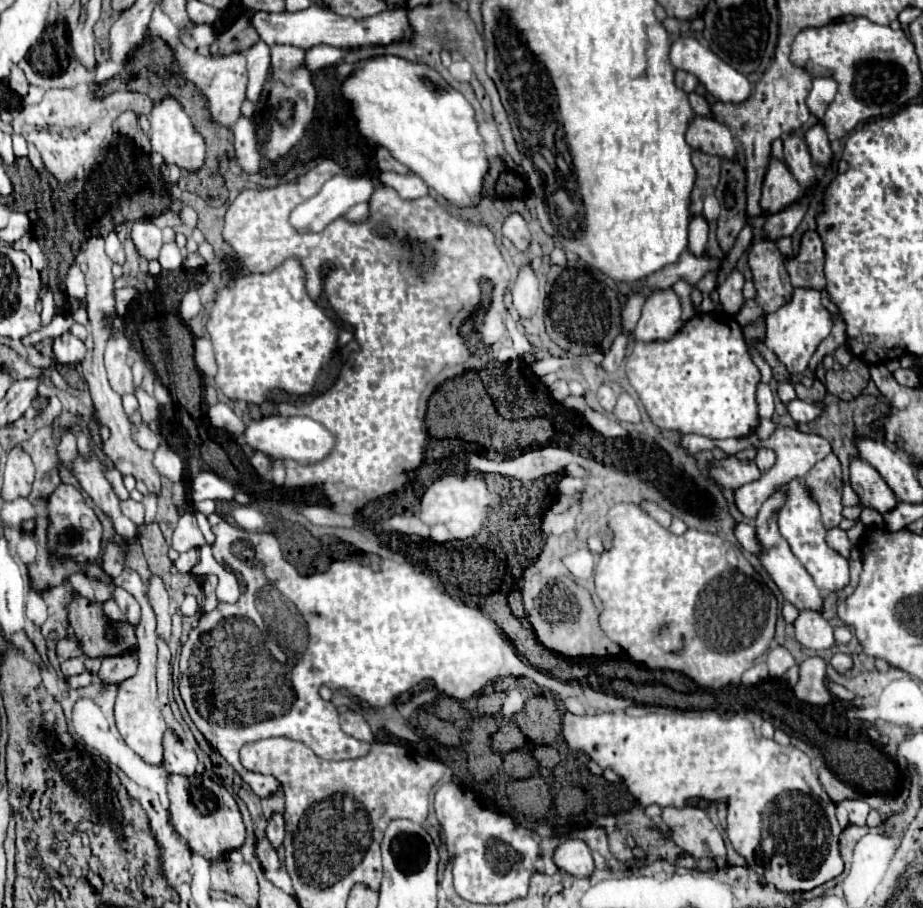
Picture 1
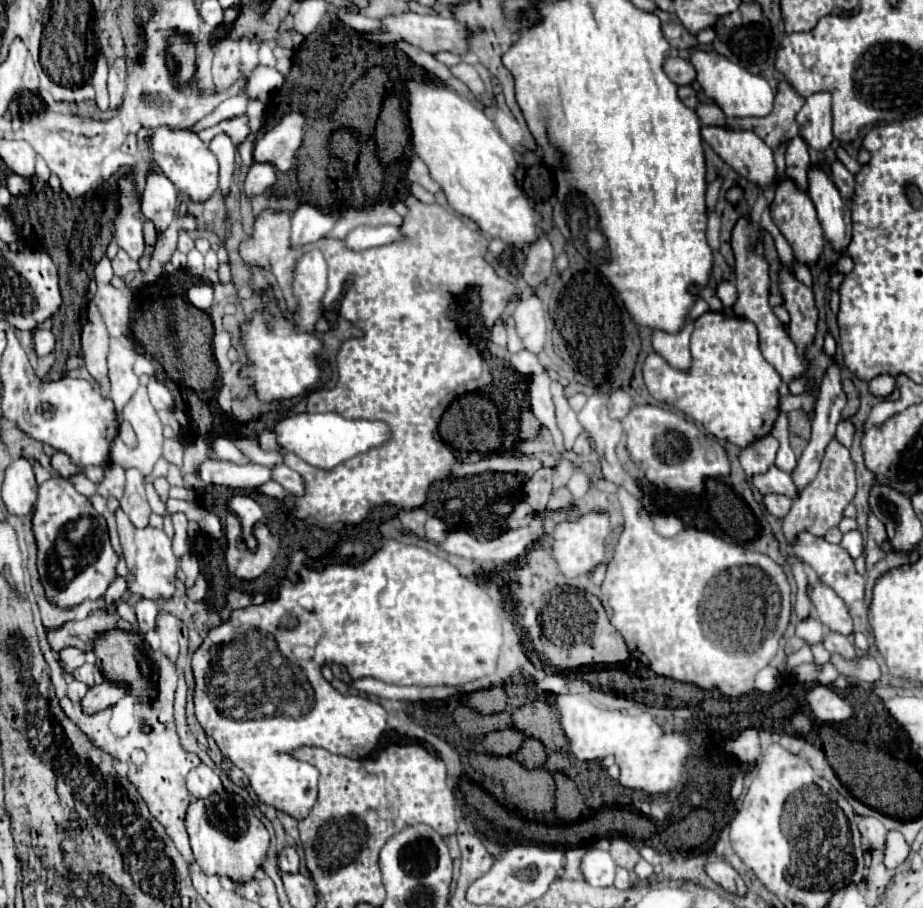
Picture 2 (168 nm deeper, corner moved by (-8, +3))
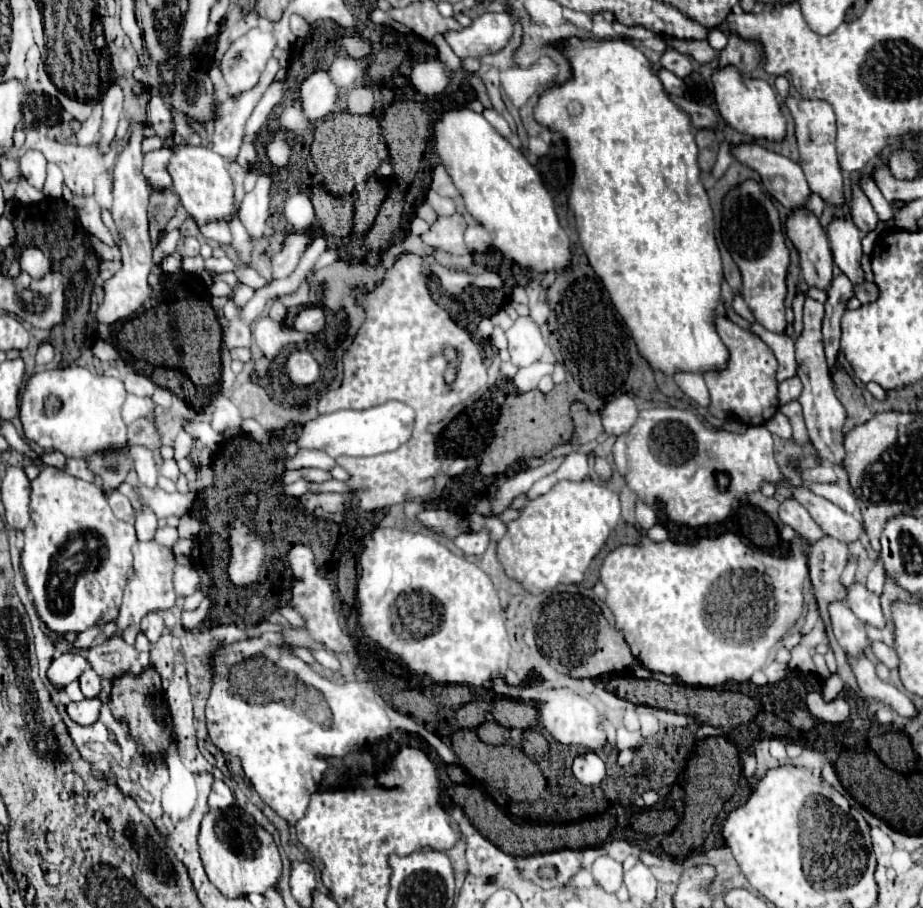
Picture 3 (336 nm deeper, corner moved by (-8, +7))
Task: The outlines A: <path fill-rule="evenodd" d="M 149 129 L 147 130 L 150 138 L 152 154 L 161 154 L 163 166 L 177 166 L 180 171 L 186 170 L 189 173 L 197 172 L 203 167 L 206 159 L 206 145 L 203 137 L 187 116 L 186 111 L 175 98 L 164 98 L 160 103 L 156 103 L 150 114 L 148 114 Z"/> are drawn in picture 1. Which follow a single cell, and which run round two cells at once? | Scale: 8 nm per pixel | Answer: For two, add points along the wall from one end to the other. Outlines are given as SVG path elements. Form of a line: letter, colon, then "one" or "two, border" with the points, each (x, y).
A: one

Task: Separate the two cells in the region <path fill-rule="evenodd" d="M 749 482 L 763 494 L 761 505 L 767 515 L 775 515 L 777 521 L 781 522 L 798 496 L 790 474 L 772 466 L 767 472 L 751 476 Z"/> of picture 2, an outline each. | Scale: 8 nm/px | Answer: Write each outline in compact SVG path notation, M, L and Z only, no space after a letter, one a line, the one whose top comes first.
M776 466L769 467L767 472L751 476L749 482L752 483L761 494L780 493L792 500L797 499L798 496L790 474L781 471L781 469Z
M767 493L763 494L763 501L761 501L762 507L767 512L767 515L775 515L778 517L777 521L781 522L782 519L790 511L790 507L793 504L793 500L786 495L781 495L780 493Z

